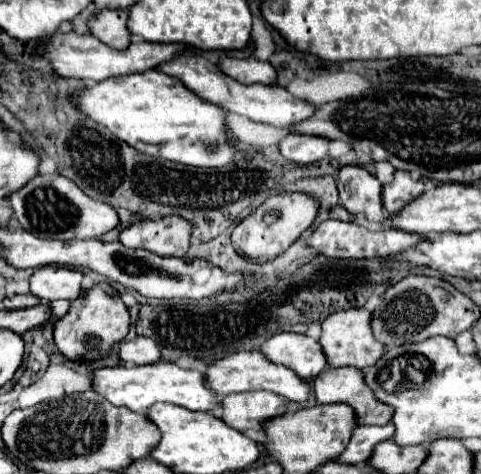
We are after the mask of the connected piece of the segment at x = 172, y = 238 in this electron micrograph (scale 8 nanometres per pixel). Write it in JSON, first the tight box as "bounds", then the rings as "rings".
{"bounds":[121,215,193,255],"rings":[[[167,215],[161,219],[145,219],[121,231],[121,243],[131,249],[149,249],[157,255],[185,255],[193,225],[179,217]]]}

